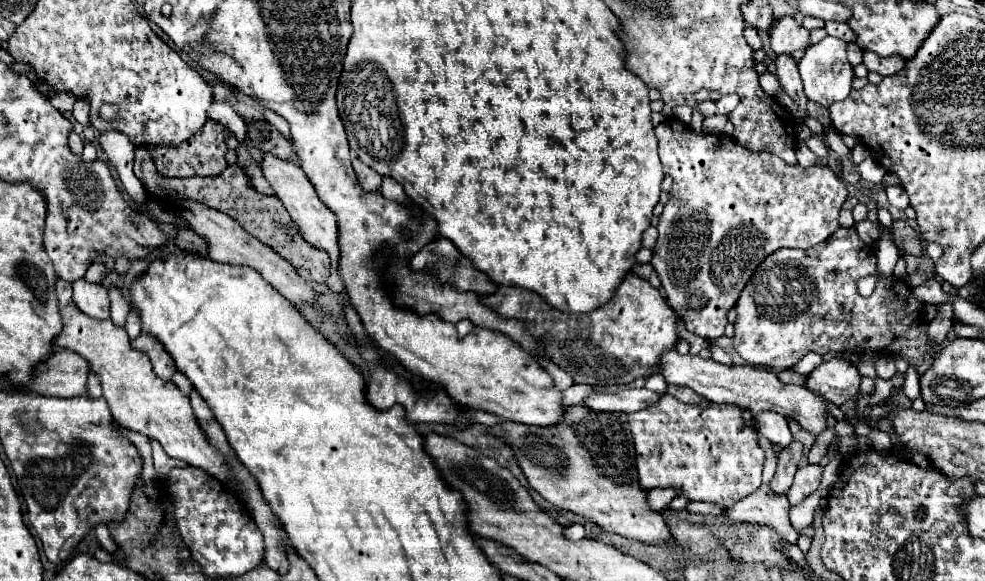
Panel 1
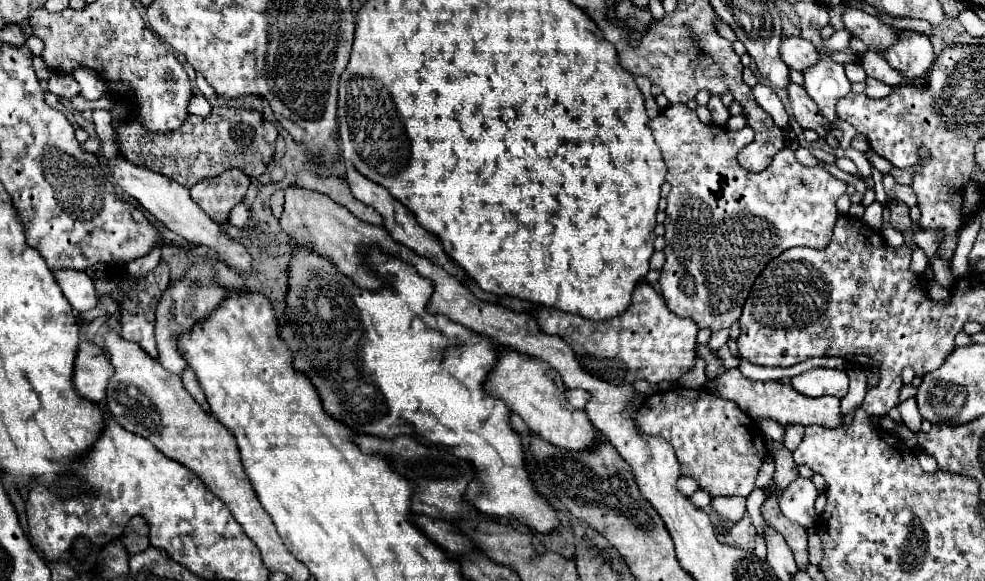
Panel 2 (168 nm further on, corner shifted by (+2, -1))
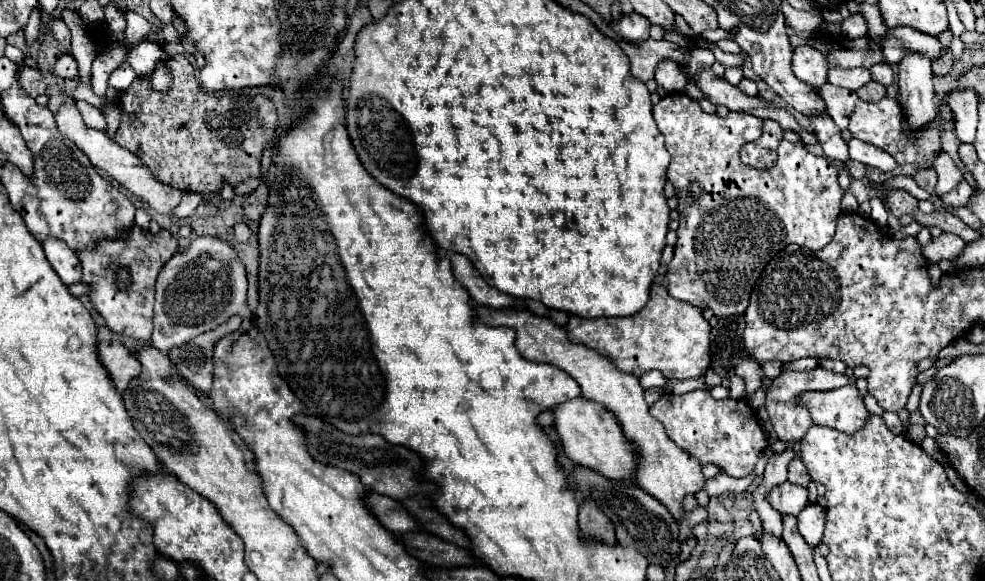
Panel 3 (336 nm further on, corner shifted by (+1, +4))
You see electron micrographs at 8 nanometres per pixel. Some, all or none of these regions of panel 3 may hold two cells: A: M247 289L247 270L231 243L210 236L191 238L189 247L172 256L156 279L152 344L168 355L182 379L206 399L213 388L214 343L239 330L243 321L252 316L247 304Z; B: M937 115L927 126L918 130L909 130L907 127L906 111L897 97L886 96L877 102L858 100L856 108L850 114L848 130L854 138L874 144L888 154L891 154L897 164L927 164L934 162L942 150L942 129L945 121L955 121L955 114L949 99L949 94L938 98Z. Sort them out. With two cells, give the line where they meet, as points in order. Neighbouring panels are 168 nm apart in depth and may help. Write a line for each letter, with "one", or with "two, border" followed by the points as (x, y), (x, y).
A: two, border (244, 319), (238, 314), (232, 315), (213, 329), (174, 346), (168, 354)
B: one

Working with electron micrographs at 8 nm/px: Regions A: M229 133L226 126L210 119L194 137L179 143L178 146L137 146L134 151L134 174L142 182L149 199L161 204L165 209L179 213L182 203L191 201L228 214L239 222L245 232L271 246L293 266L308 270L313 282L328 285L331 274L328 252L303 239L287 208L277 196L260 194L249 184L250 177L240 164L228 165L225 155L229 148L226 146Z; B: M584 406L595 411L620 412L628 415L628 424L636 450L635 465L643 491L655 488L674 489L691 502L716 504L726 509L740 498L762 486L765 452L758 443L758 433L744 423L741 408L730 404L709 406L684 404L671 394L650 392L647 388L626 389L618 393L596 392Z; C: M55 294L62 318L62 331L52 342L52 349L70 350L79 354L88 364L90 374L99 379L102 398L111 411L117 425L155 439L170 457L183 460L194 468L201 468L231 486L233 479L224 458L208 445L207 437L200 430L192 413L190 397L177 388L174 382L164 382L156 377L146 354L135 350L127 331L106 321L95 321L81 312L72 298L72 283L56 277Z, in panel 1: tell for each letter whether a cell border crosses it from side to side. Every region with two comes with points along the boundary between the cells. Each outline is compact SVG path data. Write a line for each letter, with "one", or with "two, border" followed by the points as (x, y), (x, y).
A: two, border (146, 145), (156, 168), (168, 176), (184, 178), (194, 175), (216, 175), (228, 165)
B: two, border (664, 394), (649, 407), (634, 411), (628, 415)
C: one

